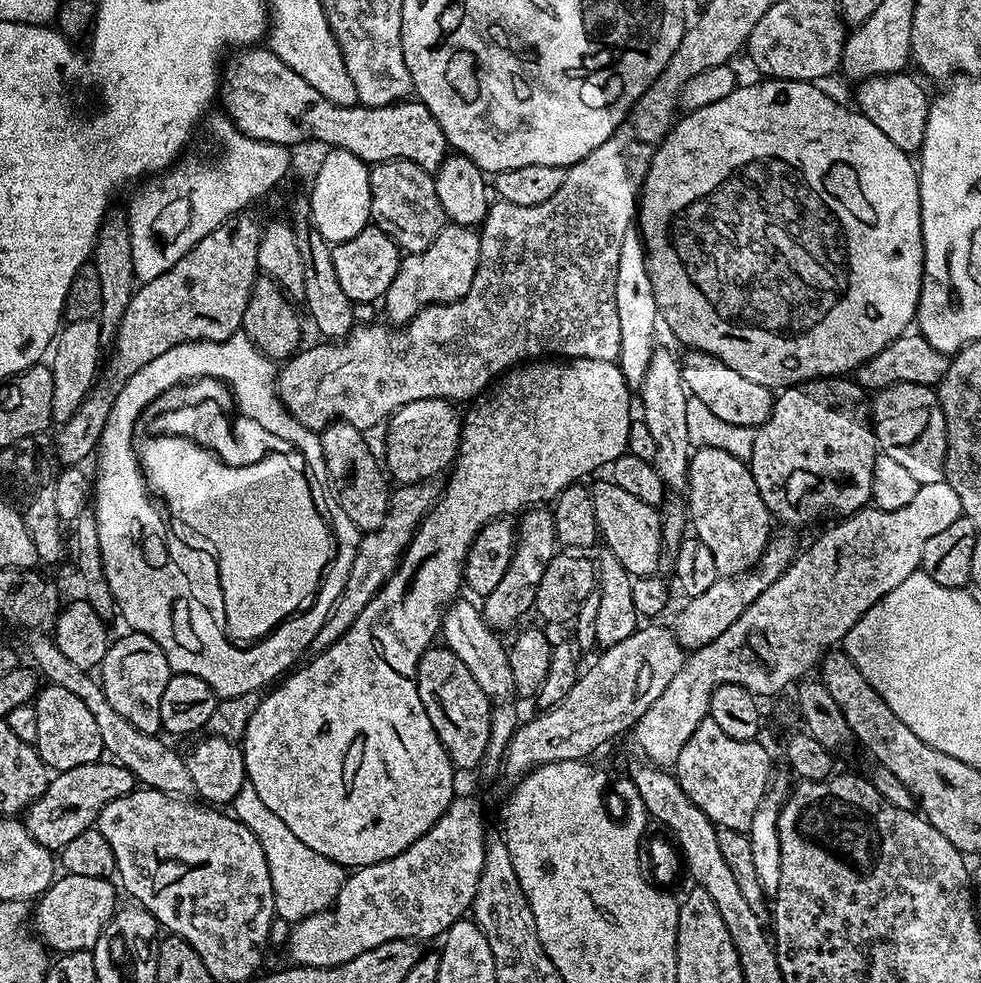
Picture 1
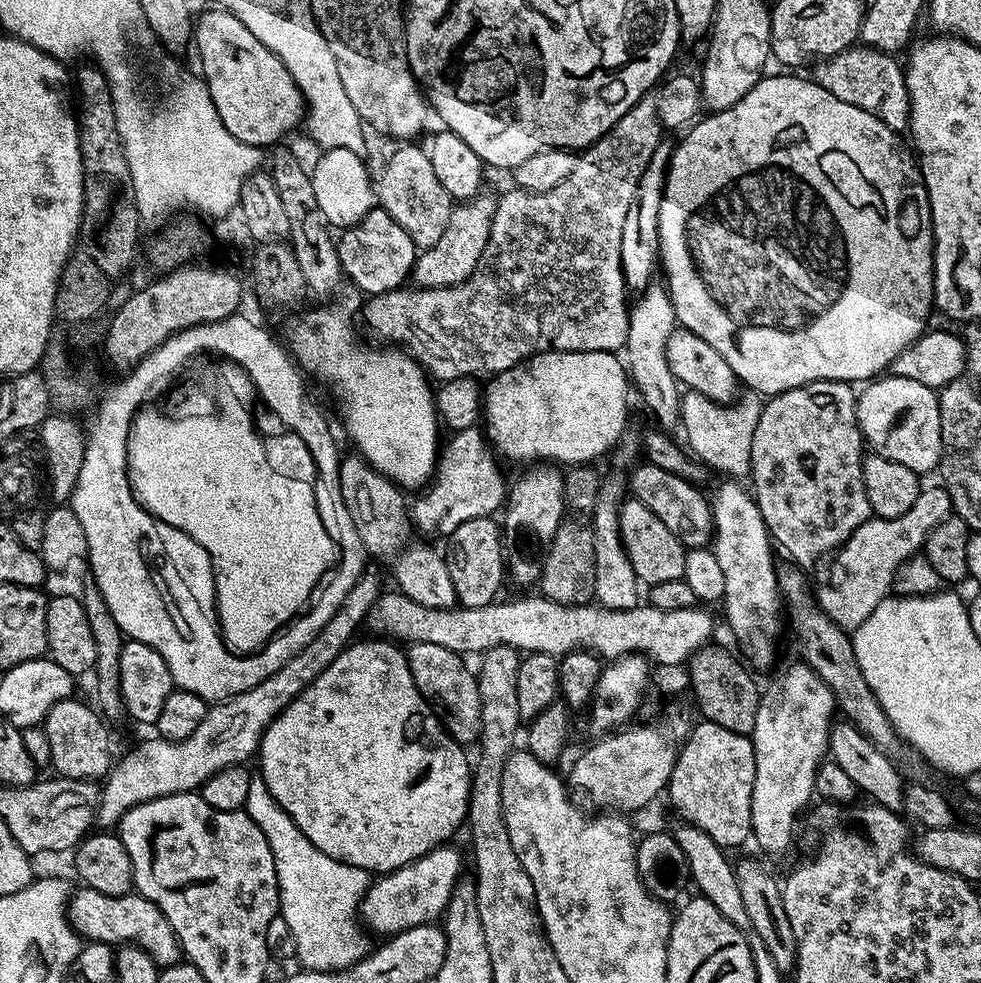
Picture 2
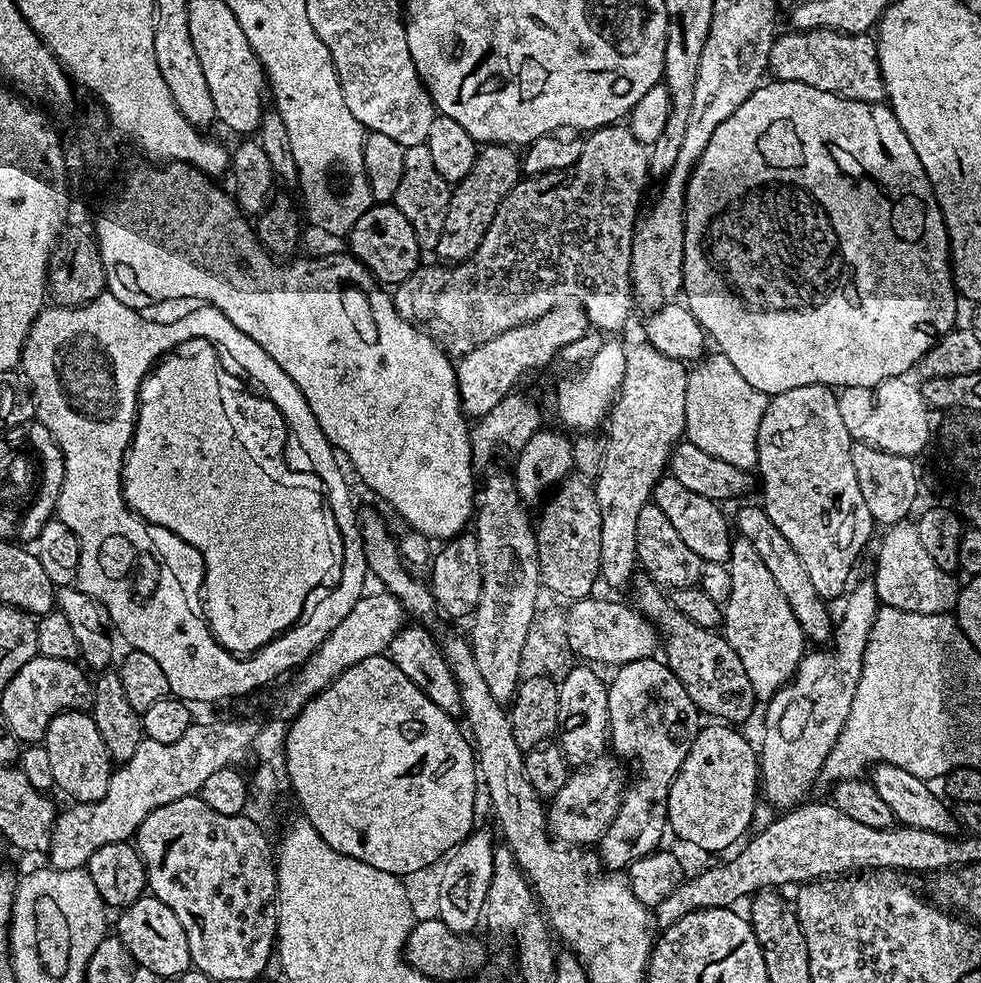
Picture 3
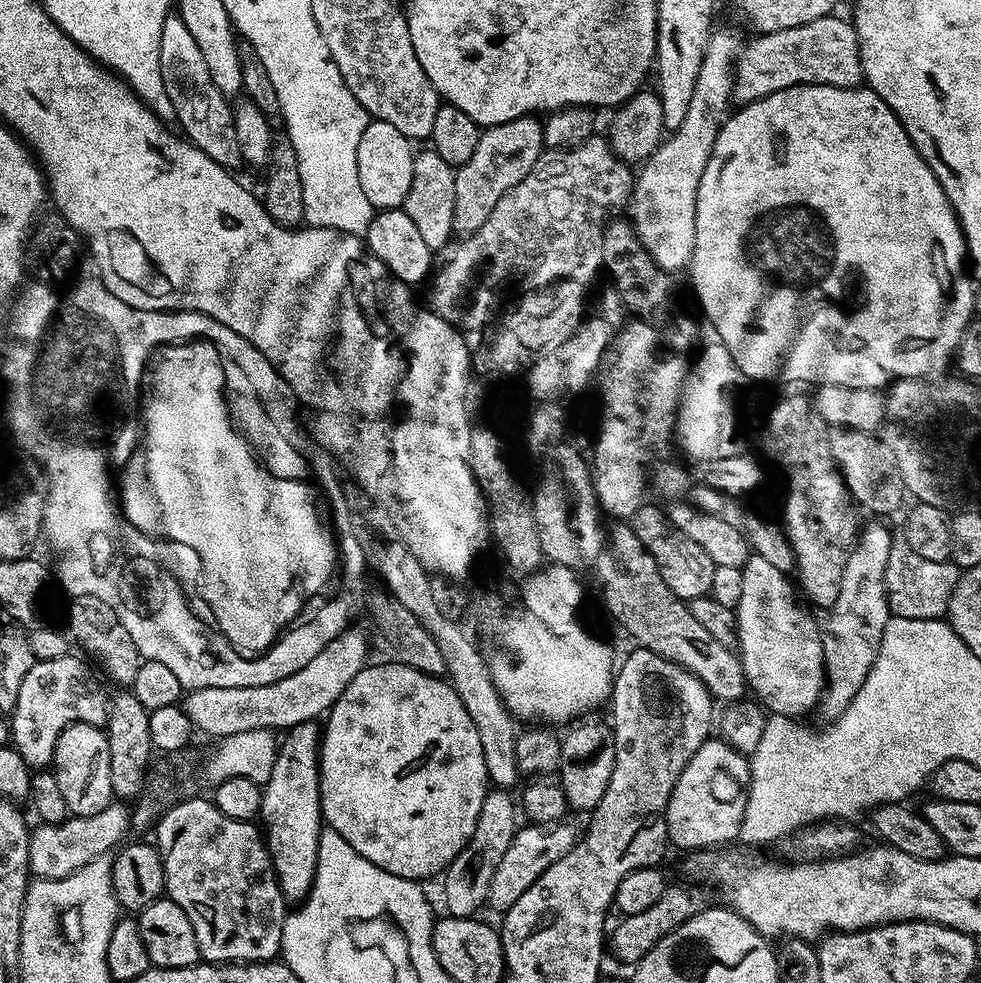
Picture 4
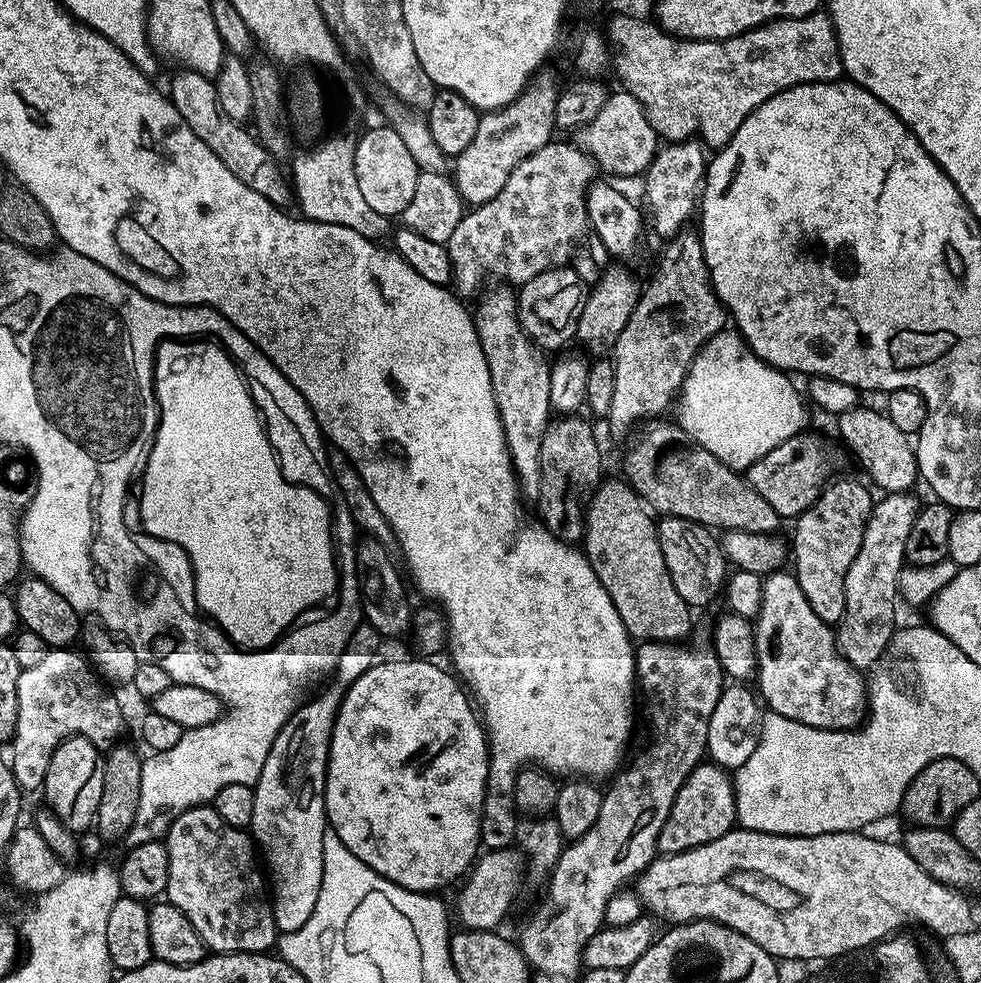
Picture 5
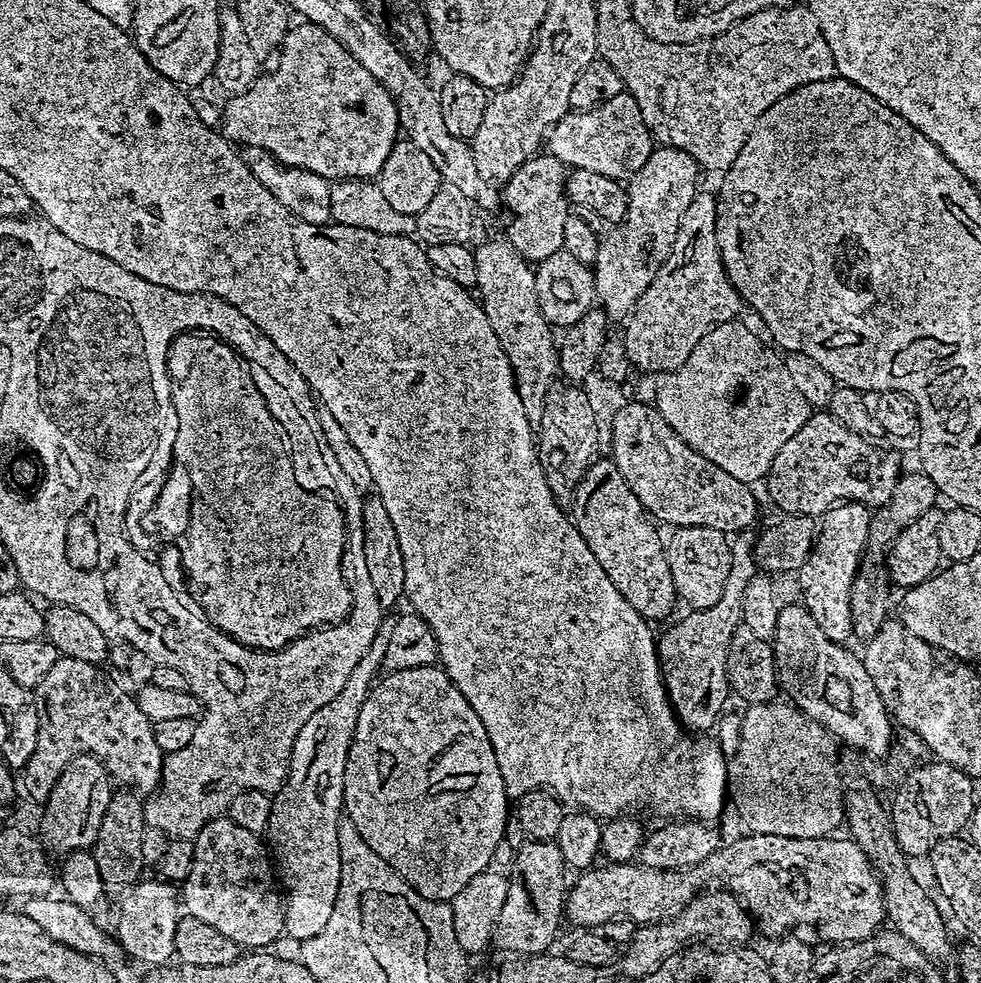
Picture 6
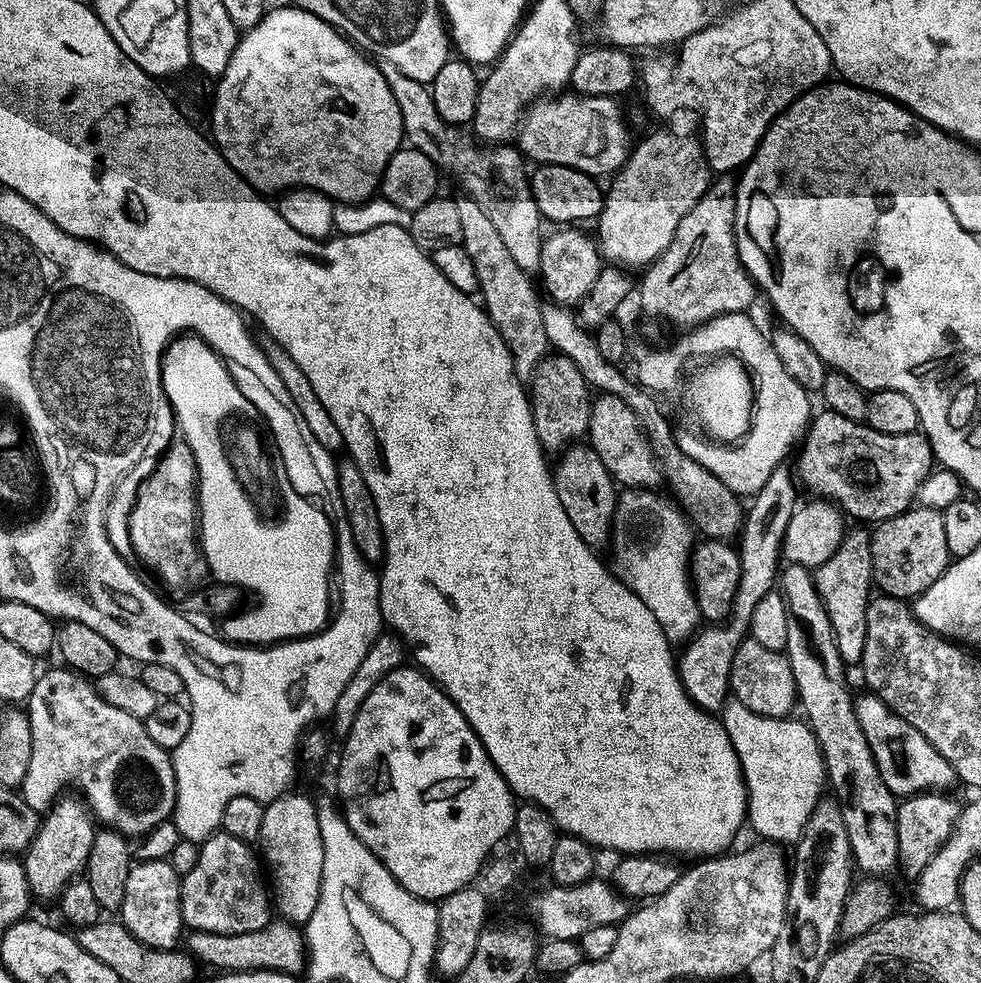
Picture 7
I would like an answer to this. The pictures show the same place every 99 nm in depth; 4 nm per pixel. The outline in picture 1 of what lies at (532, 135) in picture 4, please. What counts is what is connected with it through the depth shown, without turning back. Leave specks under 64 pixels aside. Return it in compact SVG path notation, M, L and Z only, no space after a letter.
M445 223L438 238L434 238L426 250L413 252L401 259L398 274L382 297L384 312L389 316L387 319L393 325L403 326L429 304L450 304L453 300L462 299L470 290L479 265L479 231L463 228L461 224Z

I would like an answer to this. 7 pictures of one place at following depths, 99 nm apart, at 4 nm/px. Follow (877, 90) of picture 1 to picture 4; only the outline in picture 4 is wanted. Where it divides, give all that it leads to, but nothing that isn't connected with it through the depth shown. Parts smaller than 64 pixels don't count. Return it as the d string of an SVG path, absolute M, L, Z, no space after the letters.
M840 14L814 18L814 22L766 32L752 39L756 40L745 48L743 45L734 64L734 96L741 105L799 84L855 88L864 80L856 29Z

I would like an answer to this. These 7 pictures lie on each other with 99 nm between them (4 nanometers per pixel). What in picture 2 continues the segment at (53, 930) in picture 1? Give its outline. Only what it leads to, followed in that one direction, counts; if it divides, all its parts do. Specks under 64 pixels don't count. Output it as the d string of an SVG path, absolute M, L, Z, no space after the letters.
M81 887L80 892L73 891L66 905L68 913L68 923L72 929L81 937L98 944L111 944L113 946L135 946L144 951L157 966L167 966L169 964L181 963L182 953L180 951L180 939L174 934L174 926L166 922L166 914L154 906L139 894L129 894L127 896L111 896L110 894L98 894L98 890Z

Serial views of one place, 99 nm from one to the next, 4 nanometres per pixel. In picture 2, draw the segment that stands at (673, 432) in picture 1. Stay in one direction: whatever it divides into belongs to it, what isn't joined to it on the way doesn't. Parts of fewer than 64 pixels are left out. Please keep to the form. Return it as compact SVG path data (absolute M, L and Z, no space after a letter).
M653 282L635 297L628 314L628 337L623 351L626 355L626 371L631 383L640 391L646 407L652 411L659 427L664 430L677 427L681 423L680 404L682 385L676 381L668 361L668 343L670 334L678 327L676 311L668 289L663 283Z

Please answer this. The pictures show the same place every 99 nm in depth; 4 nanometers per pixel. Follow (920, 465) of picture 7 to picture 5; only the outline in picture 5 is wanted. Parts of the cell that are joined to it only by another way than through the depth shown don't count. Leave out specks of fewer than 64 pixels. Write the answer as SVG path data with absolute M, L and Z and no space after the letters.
M808 435L791 436L763 455L758 462L752 463L744 472L748 485L757 490L782 518L802 515L817 500L829 479L828 456L824 453L824 444L818 437Z

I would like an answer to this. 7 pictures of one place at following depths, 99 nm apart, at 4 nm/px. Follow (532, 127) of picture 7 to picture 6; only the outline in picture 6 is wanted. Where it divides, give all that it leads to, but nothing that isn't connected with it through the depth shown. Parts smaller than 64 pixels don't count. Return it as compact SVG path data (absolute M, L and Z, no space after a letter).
M625 91L585 112L569 111L567 116L548 129L546 137L547 155L558 158L569 169L594 170L594 174L606 174L606 178L621 182L627 181L635 172L642 170L642 166L646 166L646 158L650 158L653 147L652 132L646 122L642 122L642 110L638 110L636 99Z

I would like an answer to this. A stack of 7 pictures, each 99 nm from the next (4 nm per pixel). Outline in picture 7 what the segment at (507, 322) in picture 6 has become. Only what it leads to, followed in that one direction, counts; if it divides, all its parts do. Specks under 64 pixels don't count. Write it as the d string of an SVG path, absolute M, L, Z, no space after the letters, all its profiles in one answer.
M467 194L461 197L456 200L458 219L462 225L460 244L466 250L476 271L476 277L480 283L478 292L479 295L484 295L482 307L492 319L492 324L498 330L498 334L506 342L517 376L521 381L531 381L533 370L550 348L546 331L543 330L540 313L541 299L536 298L536 292L532 289L531 282L528 281L531 280L529 273L522 271L518 263L510 258L505 243L494 230L490 219L486 218L482 207L478 206L478 202L472 200Z

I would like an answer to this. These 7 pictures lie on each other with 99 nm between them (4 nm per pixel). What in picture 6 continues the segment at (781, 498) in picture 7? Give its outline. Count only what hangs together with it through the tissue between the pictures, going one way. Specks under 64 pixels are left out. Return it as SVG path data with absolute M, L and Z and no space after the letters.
M748 530L739 533L731 545L732 565L726 586L722 589L722 598L709 608L689 611L689 616L682 617L677 624L669 623L669 628L659 633L656 642L656 657L660 660L660 674L668 700L676 717L692 734L704 734L707 728L714 727L730 697L726 666L728 646L734 630L742 626L742 597L746 594L746 586L750 586L758 574L753 533Z

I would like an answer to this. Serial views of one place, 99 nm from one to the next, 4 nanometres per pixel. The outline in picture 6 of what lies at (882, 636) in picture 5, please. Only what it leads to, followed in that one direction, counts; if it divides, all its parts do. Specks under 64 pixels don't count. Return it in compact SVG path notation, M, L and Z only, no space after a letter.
M923 470L905 471L900 477L890 502L886 502L873 511L868 545L864 551L864 559L860 562L860 569L856 571L854 586L850 594L852 630L857 637L861 636L861 641L867 642L872 639L874 634L878 634L878 630L890 616L888 603L892 600L894 588L890 583L886 561L892 543L895 542L902 530L906 530L906 526L910 526L910 522L922 518L922 514L926 514L931 508L937 507L936 496L938 497L937 484L928 476L927 472Z

